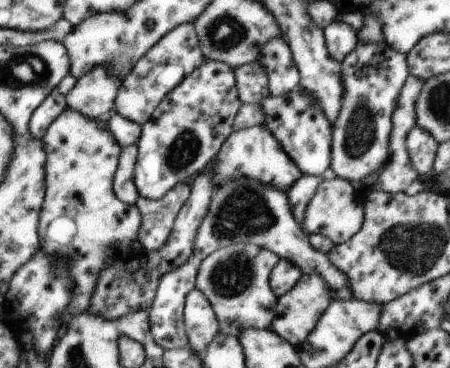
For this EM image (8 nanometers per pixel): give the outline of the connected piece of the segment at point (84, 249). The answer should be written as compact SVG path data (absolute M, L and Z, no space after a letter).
M65 108L53 126L49 126L49 132L43 138L43 152L45 162L49 158L49 194L45 194L45 210L41 210L41 250L49 258L61 258L67 256L67 274L69 282L73 282L73 302L69 302L65 314L61 316L61 332L65 330L65 324L77 316L79 312L89 310L89 298L97 280L97 274L101 274L105 268L113 268L115 264L123 264L129 258L135 258L139 252L133 246L137 240L137 234L141 232L141 212L137 206L123 204L113 194L113 176L119 164L121 146L113 138L113 134L107 130L107 120L91 120L75 110Z

